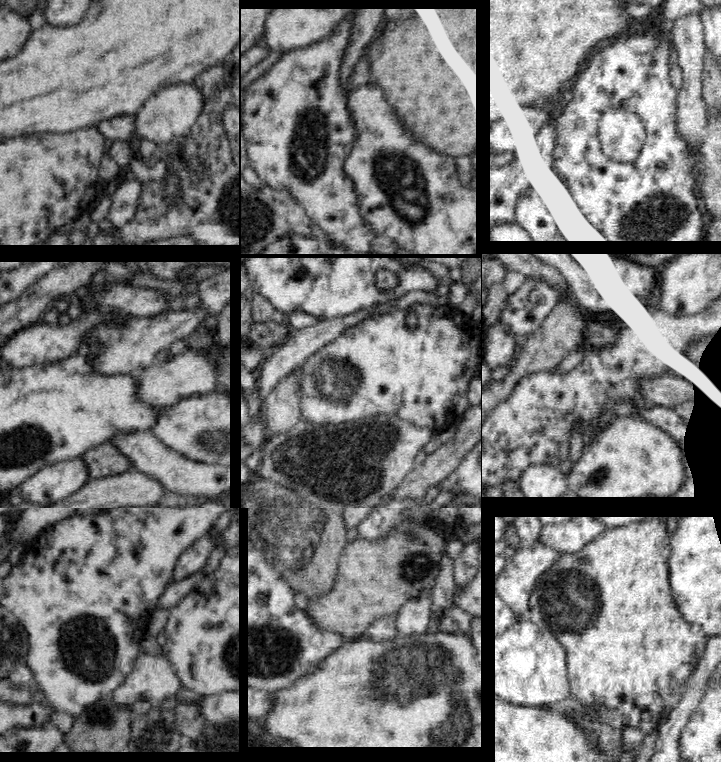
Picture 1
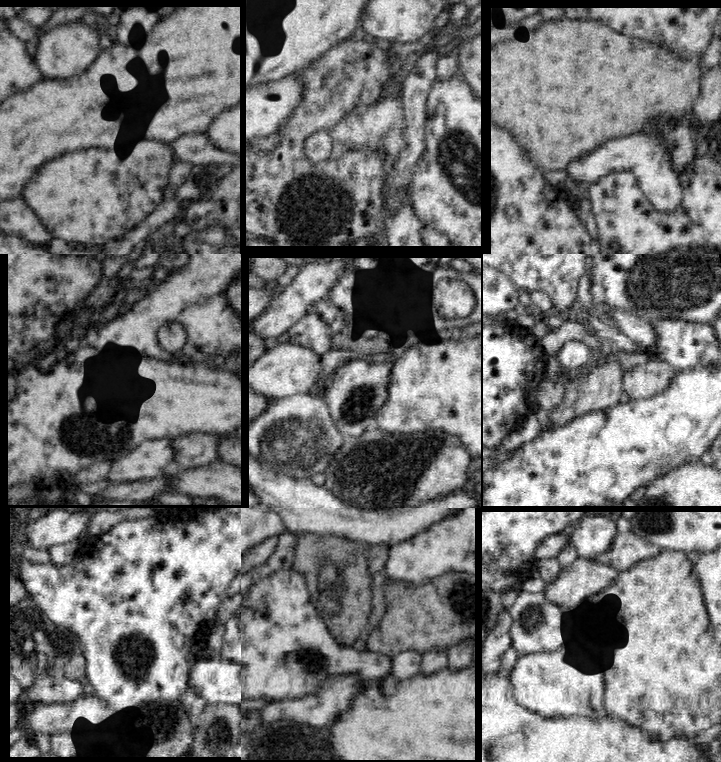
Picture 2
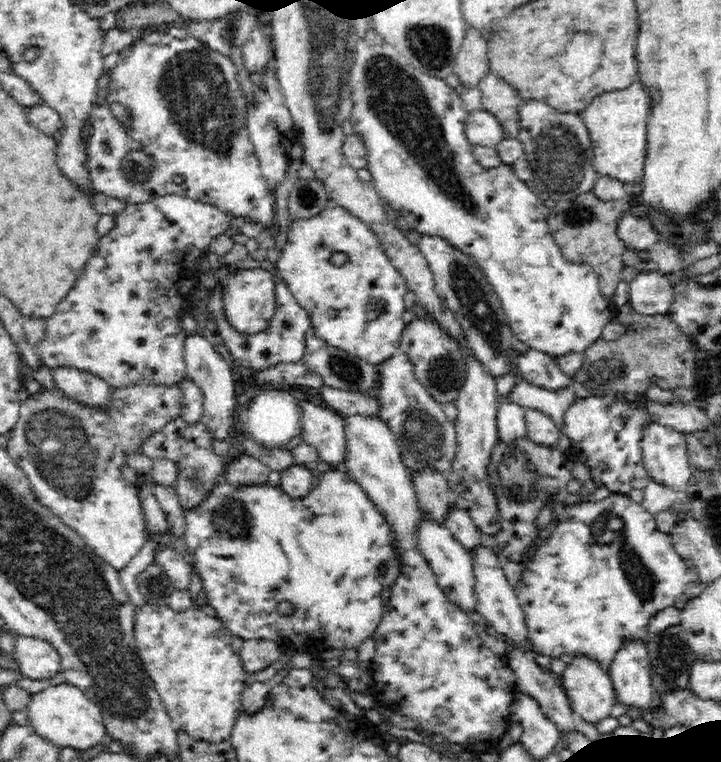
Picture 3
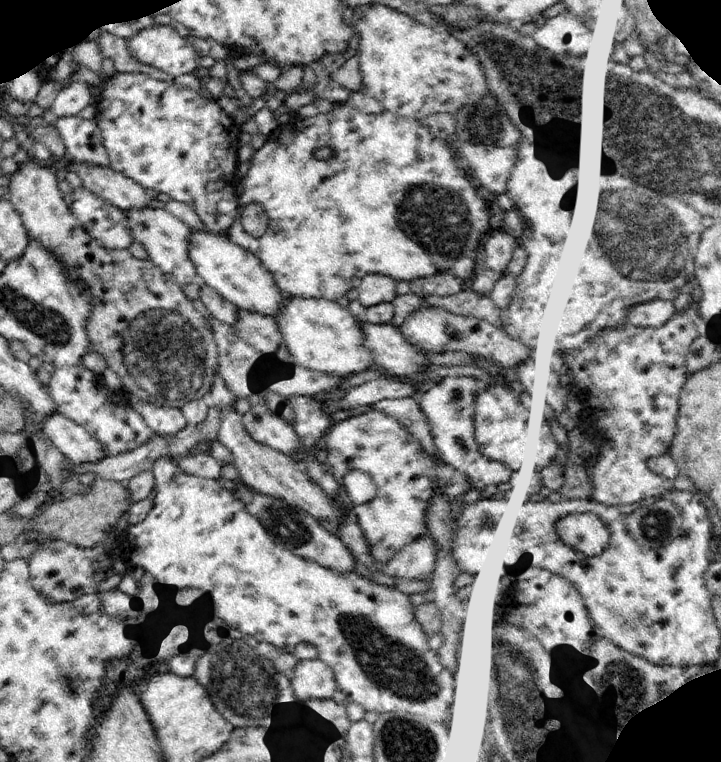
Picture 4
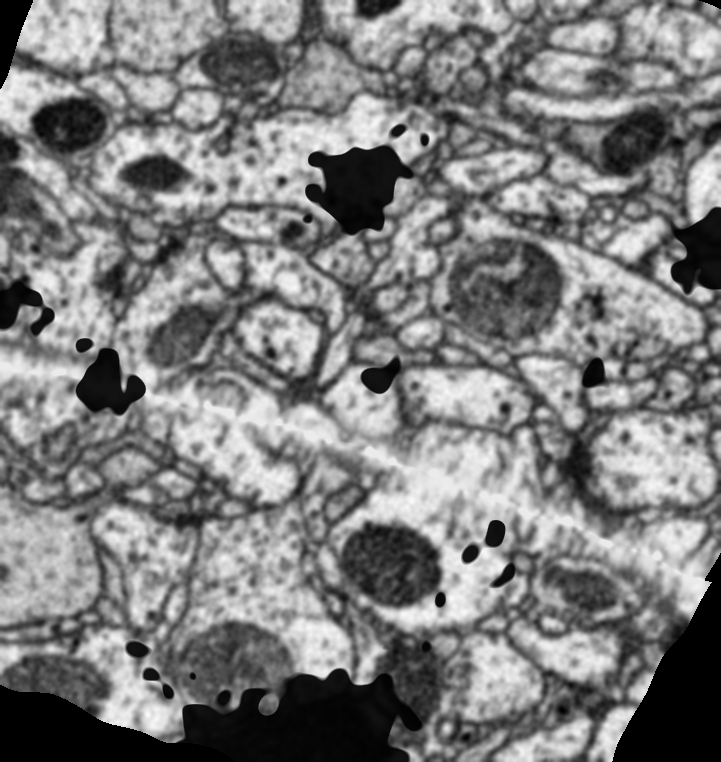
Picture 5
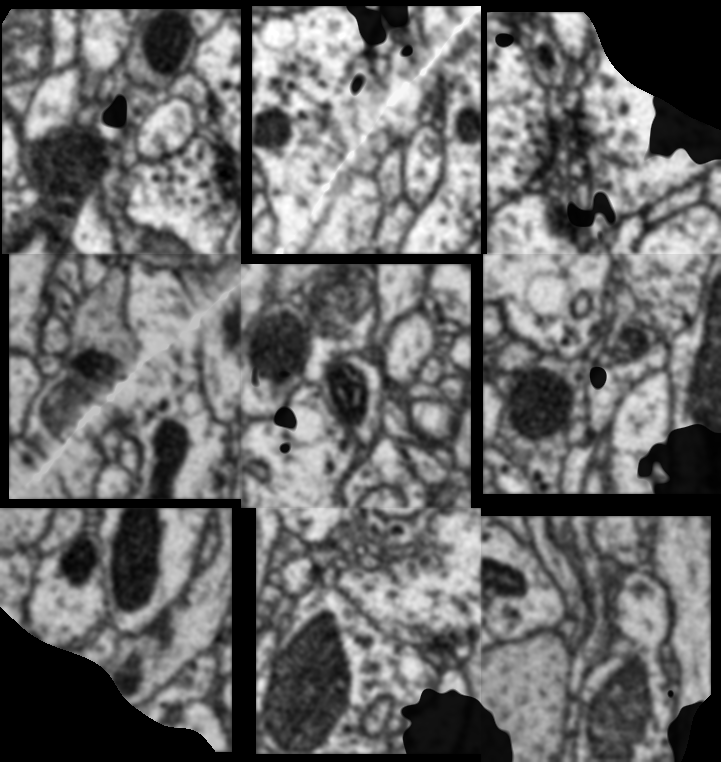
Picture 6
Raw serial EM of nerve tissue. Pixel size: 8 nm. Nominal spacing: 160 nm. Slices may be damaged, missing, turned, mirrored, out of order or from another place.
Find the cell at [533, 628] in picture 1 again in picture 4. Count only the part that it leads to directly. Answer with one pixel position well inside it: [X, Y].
[190, 730]

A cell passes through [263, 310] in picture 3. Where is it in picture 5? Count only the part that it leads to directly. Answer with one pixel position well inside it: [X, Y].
[225, 454]

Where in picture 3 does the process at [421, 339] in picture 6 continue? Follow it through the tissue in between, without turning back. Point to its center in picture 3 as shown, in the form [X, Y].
[323, 428]

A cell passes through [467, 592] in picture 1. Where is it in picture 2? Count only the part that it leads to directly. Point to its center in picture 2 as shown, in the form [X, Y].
[539, 627]

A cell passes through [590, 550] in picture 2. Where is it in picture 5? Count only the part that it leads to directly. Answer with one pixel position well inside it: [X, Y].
[194, 108]

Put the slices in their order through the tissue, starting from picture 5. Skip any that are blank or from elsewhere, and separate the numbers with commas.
5, 4, 3, 6, 2, 1

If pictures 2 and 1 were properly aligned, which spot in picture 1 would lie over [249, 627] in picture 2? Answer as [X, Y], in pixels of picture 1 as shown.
[210, 614]

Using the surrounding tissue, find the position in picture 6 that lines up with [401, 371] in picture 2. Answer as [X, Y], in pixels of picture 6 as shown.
[351, 419]

